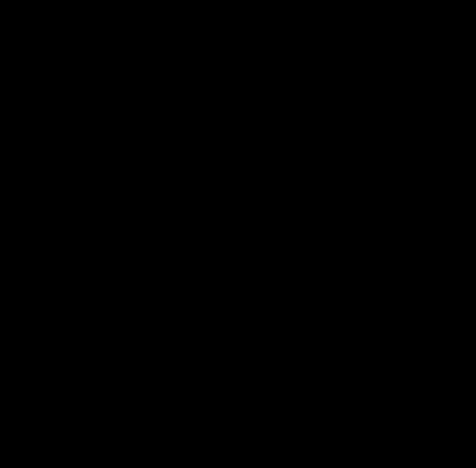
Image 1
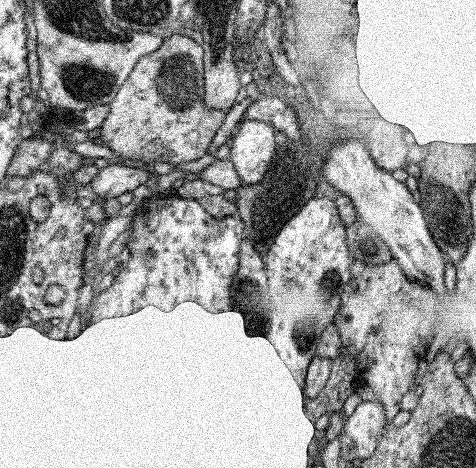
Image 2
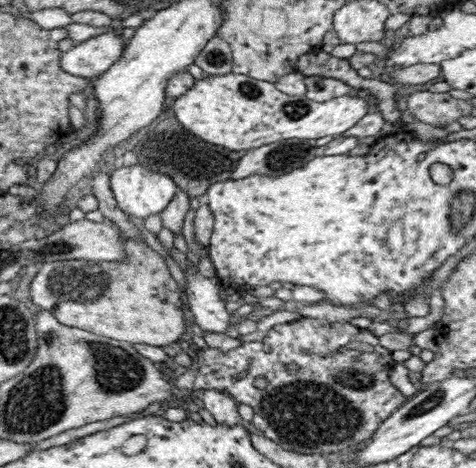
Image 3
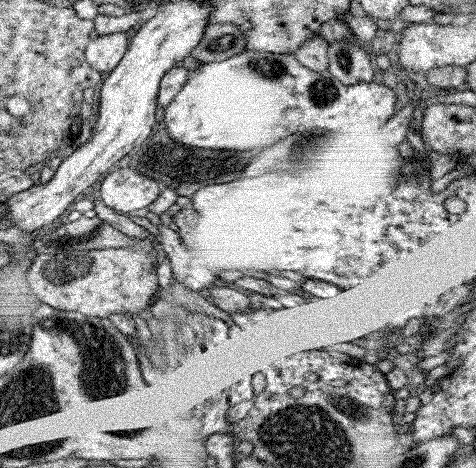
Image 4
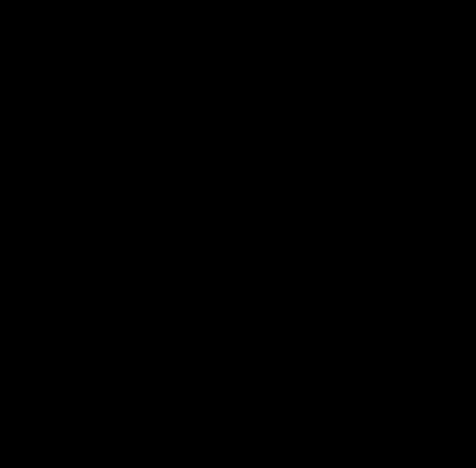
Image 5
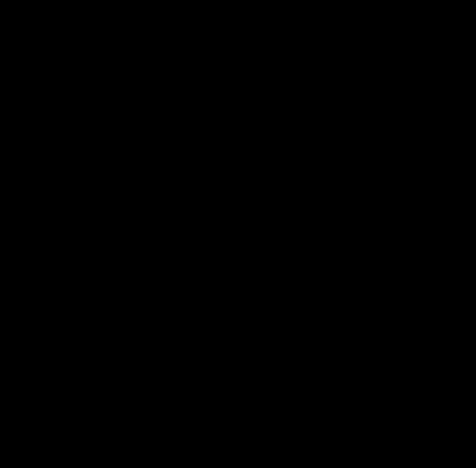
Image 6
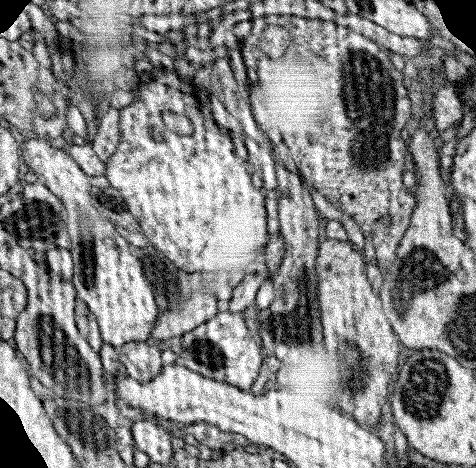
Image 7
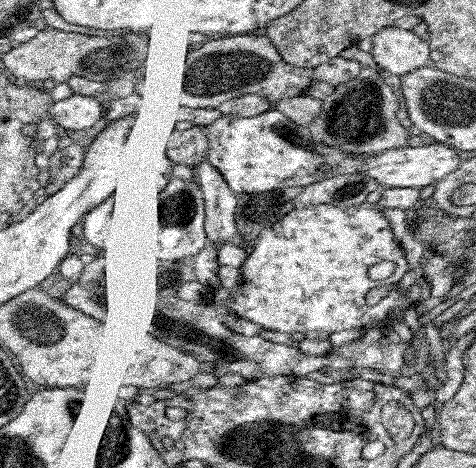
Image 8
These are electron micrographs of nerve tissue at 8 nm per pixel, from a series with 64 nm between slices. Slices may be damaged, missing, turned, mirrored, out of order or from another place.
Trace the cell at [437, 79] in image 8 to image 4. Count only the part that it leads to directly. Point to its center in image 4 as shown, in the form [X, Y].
[419, 47]

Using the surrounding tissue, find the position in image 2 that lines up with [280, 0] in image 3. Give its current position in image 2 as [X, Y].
[421, 339]

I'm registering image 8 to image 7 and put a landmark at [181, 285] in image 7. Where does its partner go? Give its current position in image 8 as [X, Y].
[247, 227]

